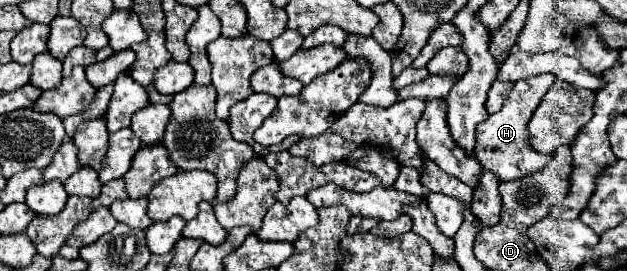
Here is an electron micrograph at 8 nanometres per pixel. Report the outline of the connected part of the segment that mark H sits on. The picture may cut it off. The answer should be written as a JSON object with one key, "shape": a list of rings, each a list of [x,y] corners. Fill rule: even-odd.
{"shape":[[[553,74],[531,76],[531,78],[515,82],[503,108],[499,112],[491,114],[485,122],[481,122],[477,126],[477,146],[475,146],[473,156],[479,160],[479,164],[483,168],[497,174],[503,182],[511,182],[511,180],[535,174],[551,162],[551,156],[529,150],[529,146],[527,146],[527,122],[531,120],[535,108],[539,106],[545,92],[553,86],[553,82],[555,82]]]}

